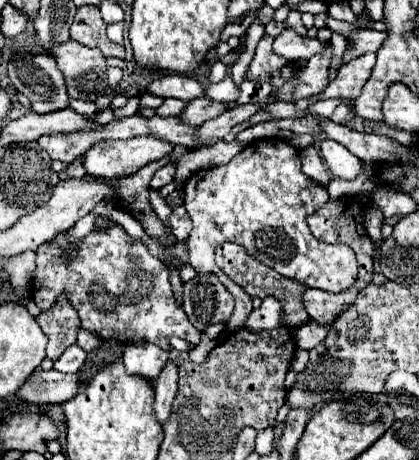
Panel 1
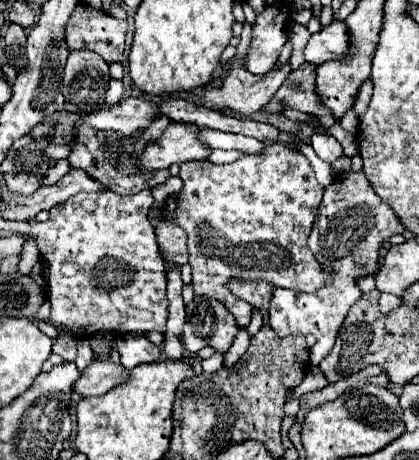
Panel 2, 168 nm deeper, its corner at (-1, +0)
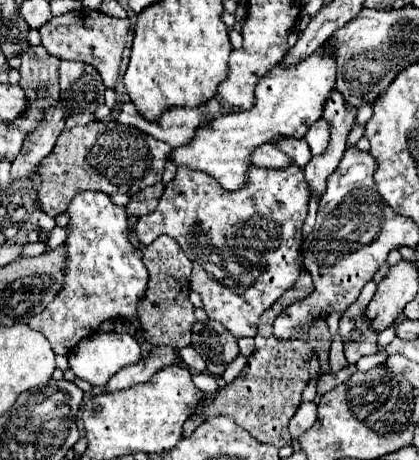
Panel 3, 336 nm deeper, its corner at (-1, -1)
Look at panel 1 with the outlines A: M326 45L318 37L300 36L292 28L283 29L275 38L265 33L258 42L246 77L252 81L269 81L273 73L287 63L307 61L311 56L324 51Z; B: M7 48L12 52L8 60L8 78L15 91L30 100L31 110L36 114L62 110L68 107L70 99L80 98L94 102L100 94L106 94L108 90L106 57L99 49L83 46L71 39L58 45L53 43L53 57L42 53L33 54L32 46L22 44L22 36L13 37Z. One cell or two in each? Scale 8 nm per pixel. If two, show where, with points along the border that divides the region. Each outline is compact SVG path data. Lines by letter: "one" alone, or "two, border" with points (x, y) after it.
A: two, border (275, 38), (272, 43), (272, 49), (287, 62)
B: two, border (52, 58), (63, 75), (69, 99)

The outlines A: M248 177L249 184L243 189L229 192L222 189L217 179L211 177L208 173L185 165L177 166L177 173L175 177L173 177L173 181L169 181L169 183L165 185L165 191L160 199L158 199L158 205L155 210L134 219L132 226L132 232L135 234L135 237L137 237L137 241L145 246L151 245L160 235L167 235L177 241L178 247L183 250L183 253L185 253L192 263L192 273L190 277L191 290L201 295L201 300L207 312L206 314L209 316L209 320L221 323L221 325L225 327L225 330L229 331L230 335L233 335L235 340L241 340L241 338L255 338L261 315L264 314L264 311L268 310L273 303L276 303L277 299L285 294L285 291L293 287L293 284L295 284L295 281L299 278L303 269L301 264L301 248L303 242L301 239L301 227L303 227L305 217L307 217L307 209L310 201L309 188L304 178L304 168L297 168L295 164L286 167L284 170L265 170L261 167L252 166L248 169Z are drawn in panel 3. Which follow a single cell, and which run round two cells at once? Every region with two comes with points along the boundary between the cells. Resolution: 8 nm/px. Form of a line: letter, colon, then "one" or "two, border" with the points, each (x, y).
A: one

